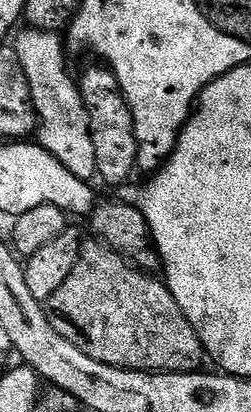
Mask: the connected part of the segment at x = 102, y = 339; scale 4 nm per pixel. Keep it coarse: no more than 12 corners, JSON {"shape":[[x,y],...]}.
{"shape":[[82,242],[45,303],[89,359],[193,373],[197,331],[158,276]]}

